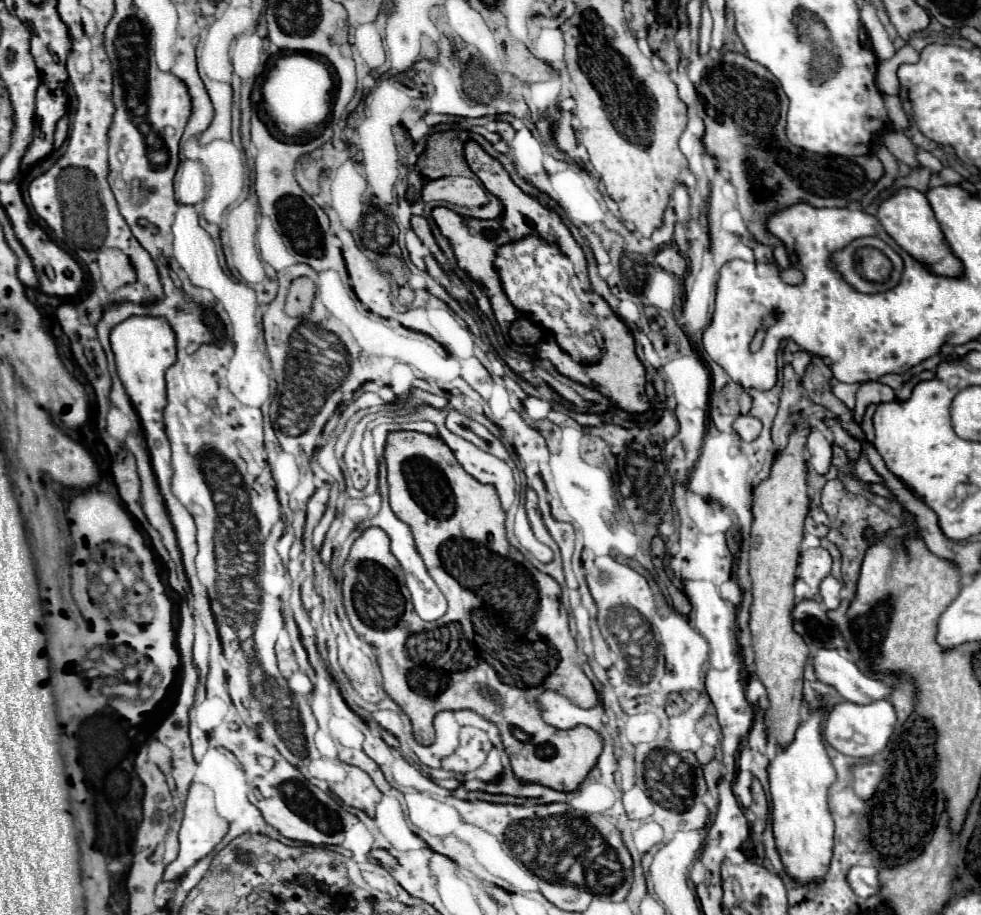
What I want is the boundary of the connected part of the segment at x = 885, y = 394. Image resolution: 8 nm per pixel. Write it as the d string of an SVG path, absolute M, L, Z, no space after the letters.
M868 381L868 383L862 383L860 389L858 389L858 401L856 401L856 407L854 407L854 421L860 425L862 423L862 417L864 417L864 411L870 403L878 405L882 401L894 401L894 391L888 387L888 385L882 385L882 383L876 383L876 381Z

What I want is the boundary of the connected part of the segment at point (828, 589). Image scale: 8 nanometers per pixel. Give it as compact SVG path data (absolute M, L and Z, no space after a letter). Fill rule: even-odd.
M828 575L824 581L822 581L822 587L820 587L820 595L822 595L822 601L828 609L836 609L840 605L840 591L842 591L842 583L836 581L832 575Z

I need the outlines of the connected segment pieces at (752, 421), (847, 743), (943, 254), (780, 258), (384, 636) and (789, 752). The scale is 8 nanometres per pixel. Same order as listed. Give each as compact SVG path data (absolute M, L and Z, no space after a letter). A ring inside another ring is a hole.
M738 417L734 421L734 429L742 439L756 439L762 431L762 423L756 417Z
M844 701L830 711L826 725L824 725L824 737L840 753L848 757L866 759L884 751L894 731L894 725L896 725L894 707L888 701L874 701L870 705L856 705L856 703Z
M902 189L898 191L894 197L886 199L880 209L878 209L878 221L882 223L884 231L908 253L912 255L918 263L926 265L926 269L934 275L940 277L960 277L964 273L962 261L952 255L944 233L940 229L940 223L934 217L934 211L928 203L928 199L924 197L924 193L916 191L916 189Z
M779 245L775 248L774 259L780 269L786 269L791 266L789 255L784 245Z
M416 431L390 433L384 459L388 465L390 507L410 527L430 577L436 579L436 585L448 599L444 617L432 623L422 621L414 613L408 593L400 589L400 567L386 545L384 531L370 527L356 539L344 563L344 609L356 635L378 651L384 691L410 717L418 743L434 743L436 713L472 709L490 715L490 721L500 727L504 749L510 755L510 765L518 781L540 783L556 791L576 791L602 753L602 737L590 727L558 731L542 721L534 705L534 695L538 697L548 689L560 691L578 707L590 709L598 703L598 695L582 671L576 641L568 629L568 615L560 611L560 585L550 575L538 571L518 549L512 551L505 527L506 512L500 507L496 489L468 475L440 437ZM486 687L498 693L496 701L486 699L482 693Z
M826 707L810 709L810 715L800 727L796 729L794 741L786 747L778 747L774 761L768 765L768 779L770 779L770 797L774 807L774 837L776 845L782 857L782 863L790 877L794 877L798 883L808 881L822 881L832 857L832 845L834 845L834 821L828 811L828 789L836 781L836 771L832 767L832 761L826 753L824 741L822 741L822 717Z

